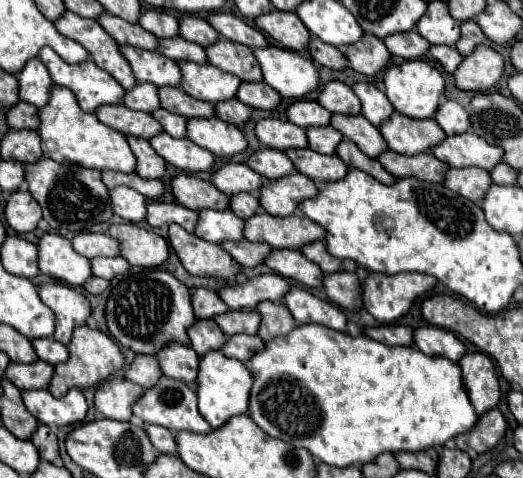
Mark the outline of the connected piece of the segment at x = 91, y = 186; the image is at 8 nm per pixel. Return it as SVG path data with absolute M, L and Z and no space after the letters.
M41 158L35 164L25 164L25 180L31 196L43 208L43 220L53 228L67 228L73 234L85 232L91 224L111 222L113 206L109 188L103 186L101 172L73 164L59 164L51 158Z

